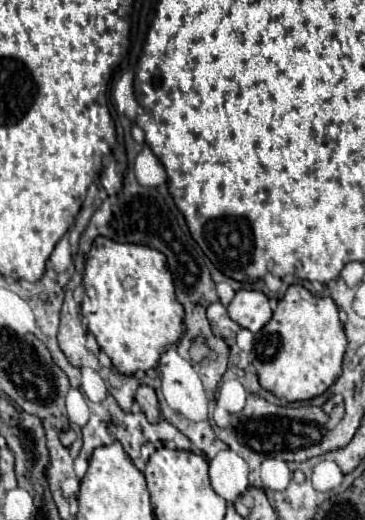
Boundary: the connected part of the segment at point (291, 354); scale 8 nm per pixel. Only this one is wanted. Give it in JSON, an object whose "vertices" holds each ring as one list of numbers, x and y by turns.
{"vertices":[[292,284,272,320,256,334,256,374,260,386,286,402,312,400,324,394,342,372,346,336,332,298,316,298,300,284]]}

